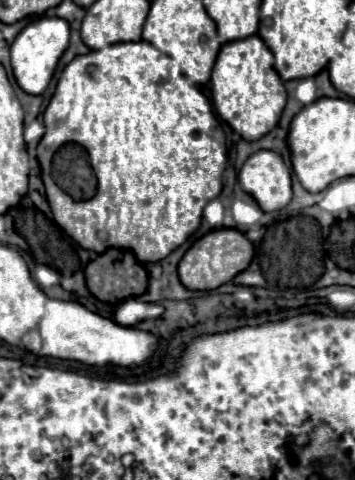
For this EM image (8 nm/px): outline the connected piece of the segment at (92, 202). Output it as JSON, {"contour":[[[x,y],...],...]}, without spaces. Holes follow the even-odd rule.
{"contour":[[[144,40],[90,50],[84,56],[76,56],[62,70],[56,92],[43,113],[46,134],[38,144],[38,162],[42,166],[42,182],[52,216],[74,242],[98,254],[108,248],[126,248],[132,250],[140,262],[158,262],[184,244],[200,226],[206,202],[222,191],[222,175],[227,163],[227,141],[202,92],[205,85],[192,84],[182,74],[182,66],[176,58]],[[64,138],[78,138],[80,144],[60,146],[68,142]]]}

